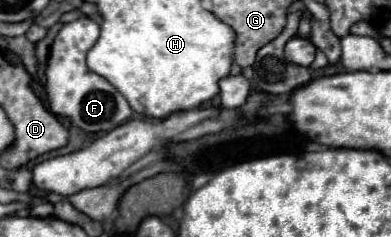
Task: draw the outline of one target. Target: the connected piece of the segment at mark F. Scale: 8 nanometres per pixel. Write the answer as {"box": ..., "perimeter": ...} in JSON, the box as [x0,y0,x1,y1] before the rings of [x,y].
{"box":[45,17,133,133],"perimeter":[[[81,17],[63,25],[63,29],[51,43],[51,61],[47,59],[45,67],[45,95],[49,111],[59,117],[67,117],[73,127],[85,133],[111,131],[133,115],[127,99],[107,79],[89,71],[89,67],[85,65],[85,55],[97,39],[99,25],[89,17]]]}

